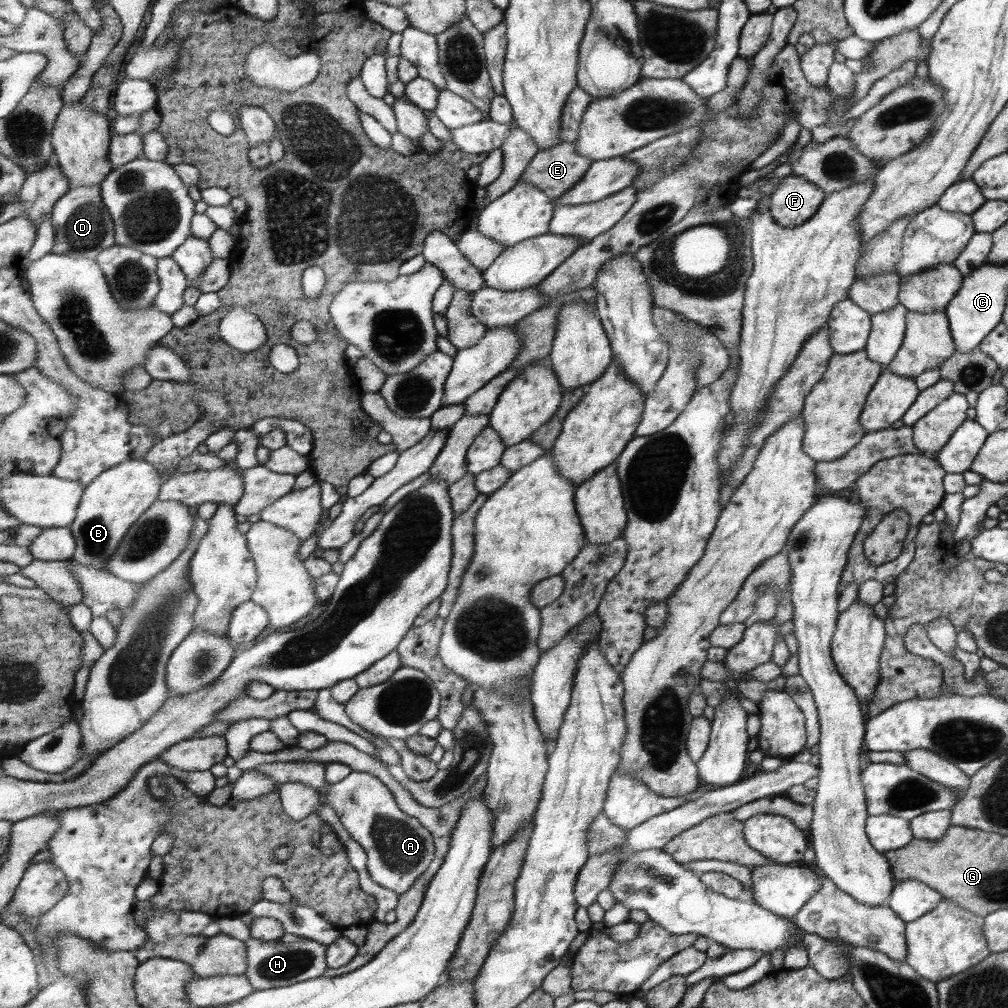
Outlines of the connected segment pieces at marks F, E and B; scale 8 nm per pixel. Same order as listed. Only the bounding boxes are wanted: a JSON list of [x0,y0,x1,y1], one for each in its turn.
[[770,173,826,229],[522,142,594,202],[71,458,164,568]]

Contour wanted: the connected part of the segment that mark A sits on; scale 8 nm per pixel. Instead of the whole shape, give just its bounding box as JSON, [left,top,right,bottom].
[257,761,435,893]

